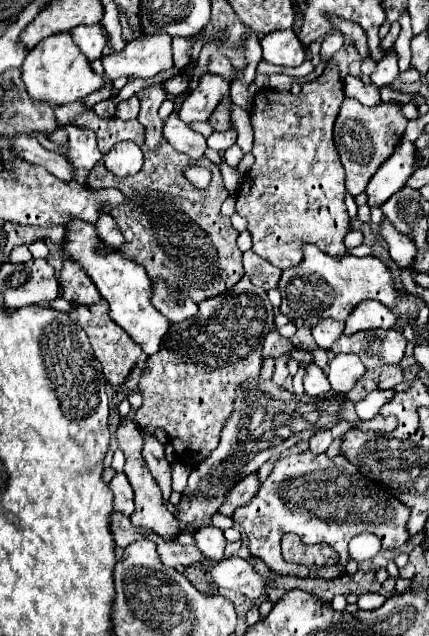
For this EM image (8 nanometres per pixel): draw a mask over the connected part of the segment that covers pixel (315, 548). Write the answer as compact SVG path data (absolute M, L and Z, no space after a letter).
M292 533L282 537L282 557L288 563L304 567L326 567L338 563L338 553L330 545L304 545L298 535Z

